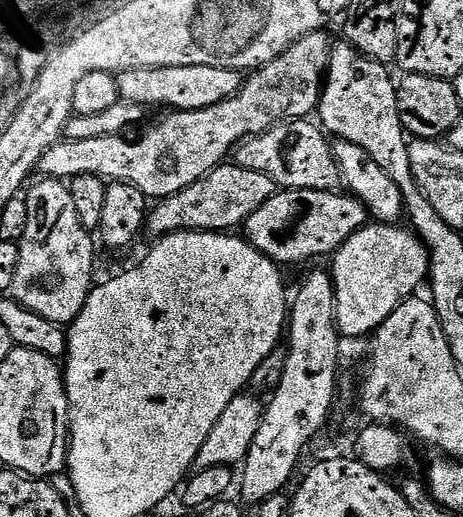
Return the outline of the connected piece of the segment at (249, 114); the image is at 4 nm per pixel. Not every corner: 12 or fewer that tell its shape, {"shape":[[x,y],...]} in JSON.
{"shape":[[310,33],[229,99],[126,136],[54,145],[51,179],[172,197],[248,137],[318,110],[332,38]]}

